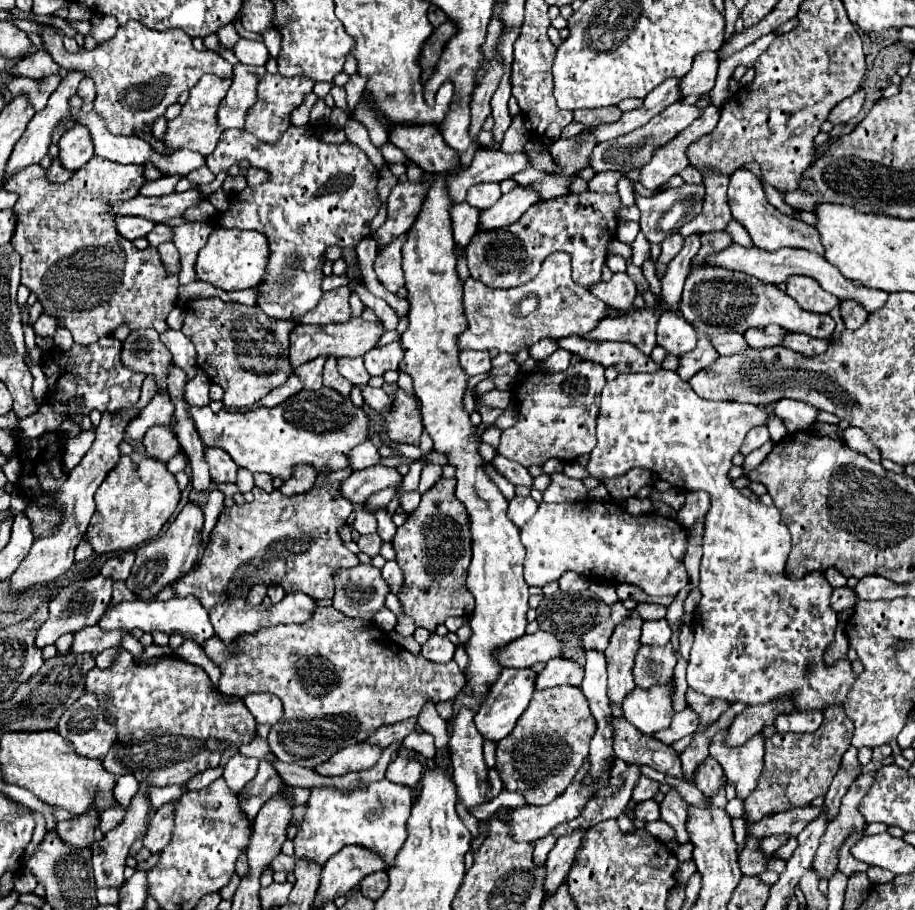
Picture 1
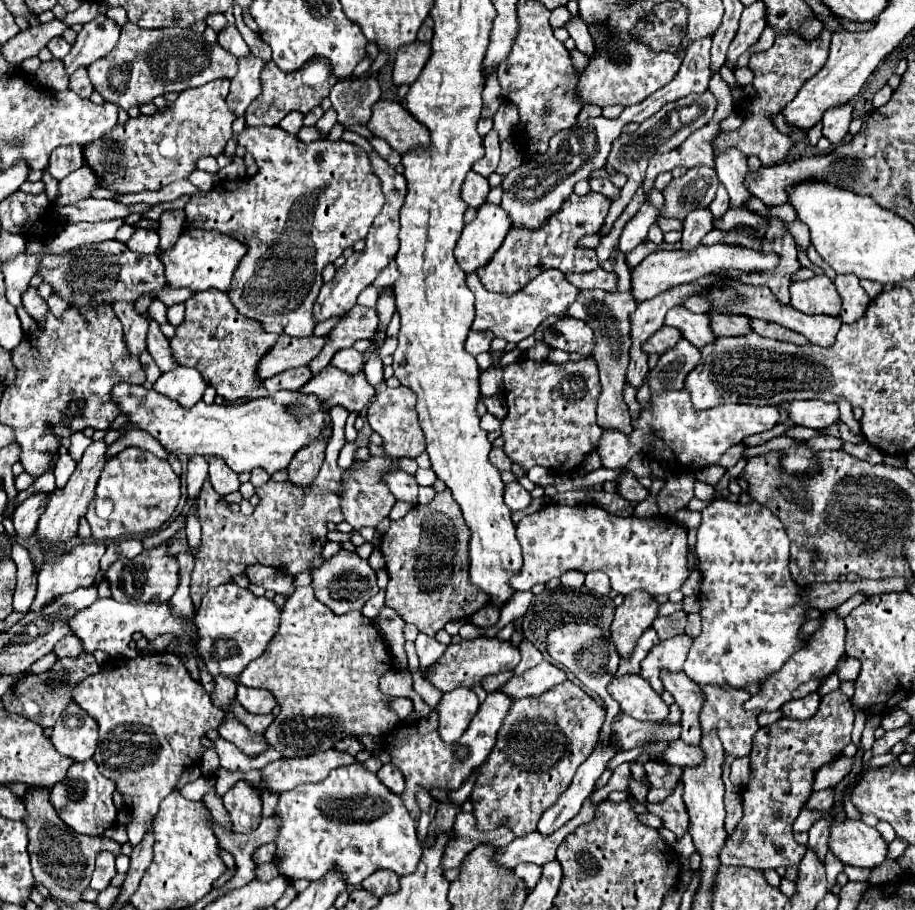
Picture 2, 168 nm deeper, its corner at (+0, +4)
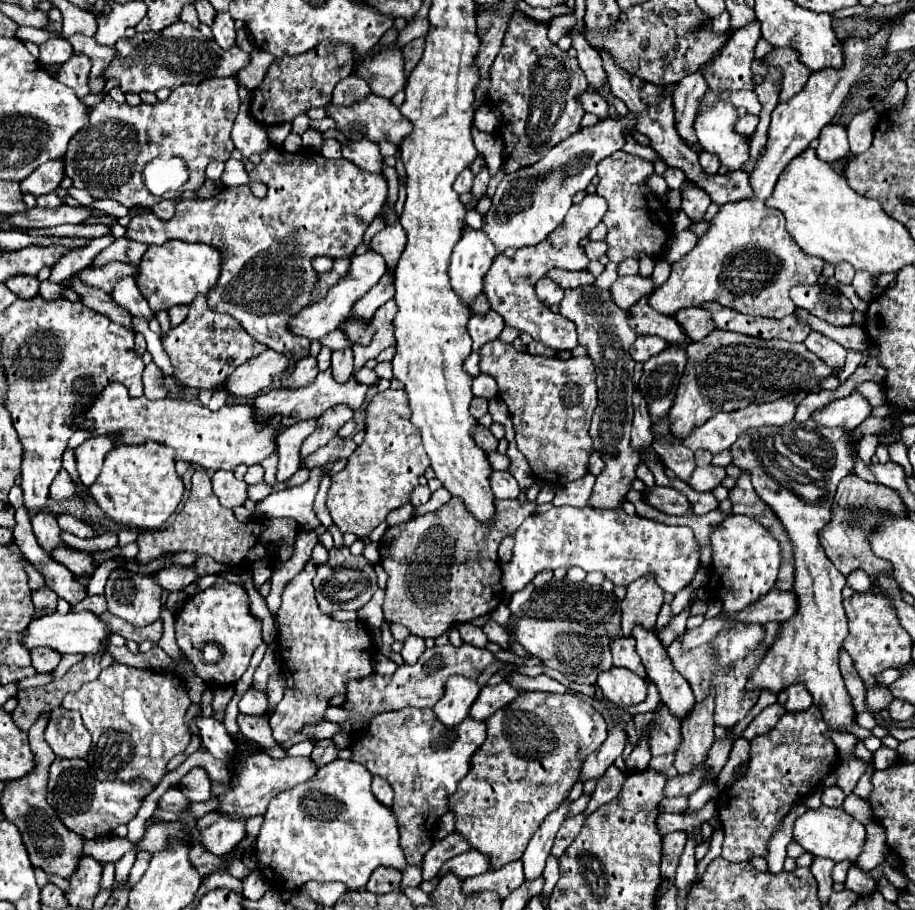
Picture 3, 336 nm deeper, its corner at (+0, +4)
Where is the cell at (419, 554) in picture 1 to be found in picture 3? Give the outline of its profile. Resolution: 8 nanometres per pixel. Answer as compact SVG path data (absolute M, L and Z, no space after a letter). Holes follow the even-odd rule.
M452 498L450 502L446 502L442 508L438 508L436 512L430 512L430 514L424 514L424 516L416 516L414 520L408 520L408 522L404 522L404 524L400 524L400 526L392 526L392 528L388 528L388 532L382 536L382 540L380 540L380 564L382 564L382 568L386 570L386 574L388 574L388 584L386 584L386 600L384 600L384 620L386 622L398 622L398 624L402 624L402 626L406 626L408 630L410 630L410 634L416 634L416 636L420 636L420 638L438 638L438 636L442 636L450 626L454 626L454 624L464 624L464 622L468 622L468 620L472 620L472 618L478 618L478 616L484 616L484 614L488 614L488 612L494 612L496 610L496 606L504 600L504 592L502 592L502 584L500 584L500 564L496 564L496 560L498 560L498 554L496 554L496 550L498 550L498 544L500 544L500 540L504 538L504 536L510 536L510 534L514 534L516 532L516 528L528 518L528 516L532 516L532 512L534 512L534 508L536 508L536 502L526 502L526 504L520 504L518 500L494 500L494 506L496 506L496 512L498 512L498 516L494 518L494 524L490 524L490 528L486 528L486 524L478 524L478 520L474 520L474 516L470 516L470 512L466 512L466 506L462 504L462 500L458 500L458 498Z

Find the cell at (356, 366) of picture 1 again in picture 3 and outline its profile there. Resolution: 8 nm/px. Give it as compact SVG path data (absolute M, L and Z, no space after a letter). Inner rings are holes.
M342 348L342 350L332 352L332 372L338 382L350 378L350 372L354 372L352 348Z

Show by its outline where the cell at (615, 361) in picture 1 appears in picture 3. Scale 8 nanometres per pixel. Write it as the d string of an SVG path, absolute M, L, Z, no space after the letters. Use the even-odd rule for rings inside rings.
M588 194L580 204L572 204L564 222L554 232L550 232L546 240L530 248L520 248L514 258L506 258L504 254L494 258L488 274L484 276L484 294L492 310L502 314L508 326L528 332L534 340L540 340L542 344L554 350L574 350L578 346L576 326L562 314L556 314L548 306L542 306L534 292L534 284L553 268L569 271L586 270L590 260L580 248L580 240L586 238L588 232L602 220L606 210L608 210L606 200L602 200L598 194Z

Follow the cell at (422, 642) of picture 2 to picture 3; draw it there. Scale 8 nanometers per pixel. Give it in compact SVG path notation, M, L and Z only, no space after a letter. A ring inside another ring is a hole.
M410 634L406 640L404 640L404 648L400 650L400 656L404 660L404 664L416 664L416 660L420 658L420 654L424 652L424 640Z

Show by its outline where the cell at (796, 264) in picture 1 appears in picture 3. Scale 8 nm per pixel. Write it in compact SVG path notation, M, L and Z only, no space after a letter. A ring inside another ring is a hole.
M634 274L634 276L618 278L610 286L610 296L612 296L614 304L618 304L622 310L628 310L650 290L652 290L652 280Z

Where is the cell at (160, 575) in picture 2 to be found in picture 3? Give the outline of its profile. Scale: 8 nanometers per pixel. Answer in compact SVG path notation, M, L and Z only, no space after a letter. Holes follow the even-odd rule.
M114 570L106 582L108 610L136 628L148 626L160 618L162 588L150 578L128 570Z

